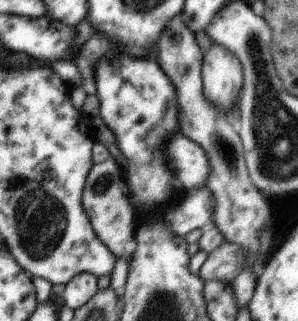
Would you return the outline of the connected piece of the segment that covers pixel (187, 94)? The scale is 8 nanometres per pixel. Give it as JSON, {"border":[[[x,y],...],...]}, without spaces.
{"border":[[[172,20],[168,26],[164,26],[162,32],[162,44],[158,44],[160,50],[160,68],[162,72],[170,78],[174,92],[176,92],[176,106],[178,106],[178,130],[184,134],[188,140],[196,142],[210,166],[210,174],[206,178],[205,186],[210,189],[215,200],[215,209],[212,224],[222,233],[226,243],[236,243],[243,250],[243,269],[238,273],[236,279],[231,283],[231,289],[235,294],[235,299],[240,304],[244,304],[254,290],[254,274],[250,270],[256,252],[258,252],[258,232],[266,226],[268,220],[268,208],[262,202],[260,193],[254,190],[246,174],[246,166],[242,160],[242,148],[238,134],[230,128],[230,124],[224,120],[226,116],[218,112],[218,108],[210,106],[210,102],[202,96],[200,88],[200,60],[202,54],[198,46],[194,44],[192,32],[182,24],[182,20]]]}

